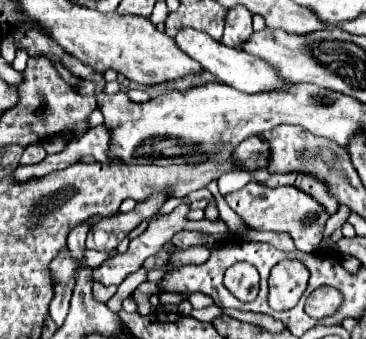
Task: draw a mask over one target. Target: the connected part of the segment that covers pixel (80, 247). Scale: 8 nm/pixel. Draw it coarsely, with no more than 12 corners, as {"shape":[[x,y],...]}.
{"shape":[[92,222],[68,232],[68,248],[76,258],[86,250],[84,240]]}

